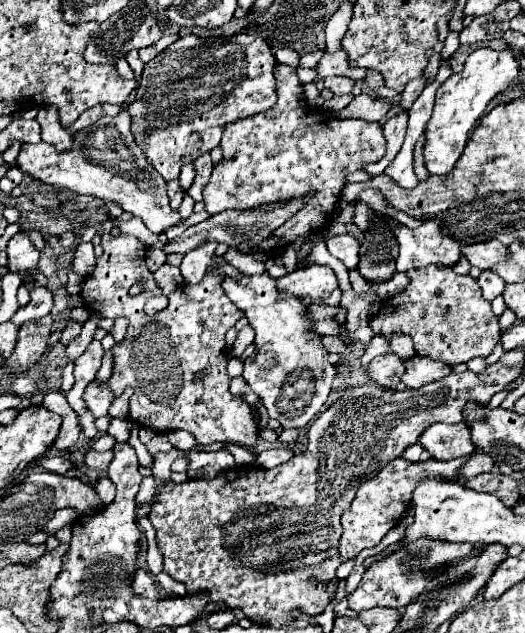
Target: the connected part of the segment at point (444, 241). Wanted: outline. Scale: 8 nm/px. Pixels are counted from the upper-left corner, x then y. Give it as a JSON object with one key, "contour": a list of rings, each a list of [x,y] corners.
{"contour":[[[425,220],[419,228],[407,228],[399,224],[395,226],[395,236],[399,240],[399,272],[429,264],[451,268],[461,258],[461,244],[451,236],[445,236],[435,220]]]}

